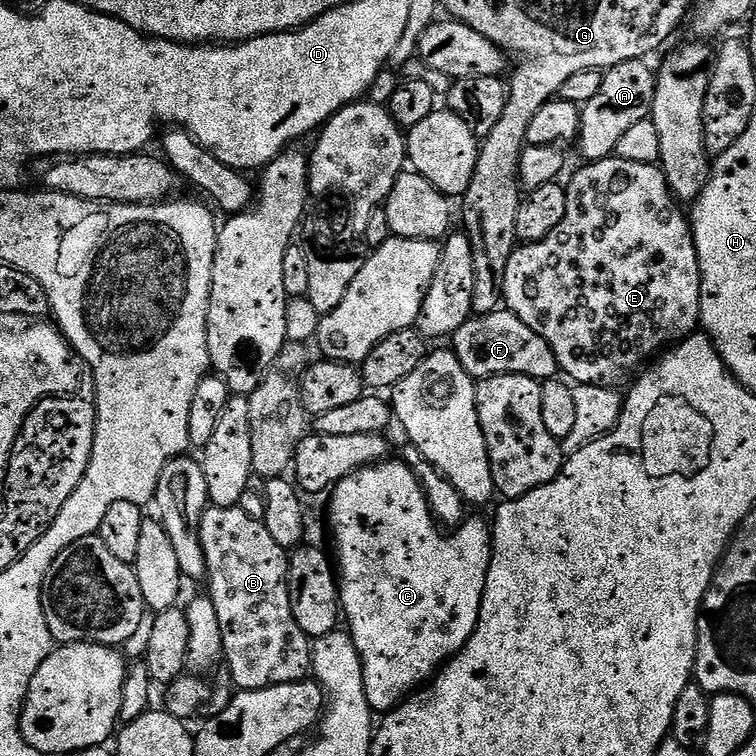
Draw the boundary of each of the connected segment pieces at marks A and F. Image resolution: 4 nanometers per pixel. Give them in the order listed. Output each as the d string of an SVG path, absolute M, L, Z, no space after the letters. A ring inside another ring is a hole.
M644 60L622 62L607 69L598 94L594 94L594 98L580 108L578 145L585 156L583 159L588 162L609 159L615 153L618 141L626 135L626 130L651 117L655 89L656 72Z
M488 312L485 316L473 315L472 319L451 333L450 350L462 362L462 370L479 382L491 376L518 374L529 376L541 382L551 380L560 372L560 363L554 358L554 350L526 322L522 322L513 312Z

